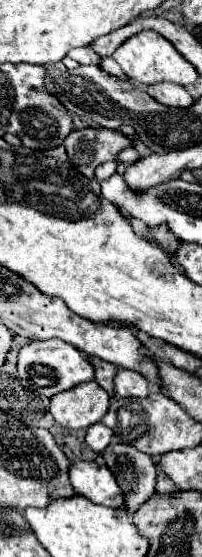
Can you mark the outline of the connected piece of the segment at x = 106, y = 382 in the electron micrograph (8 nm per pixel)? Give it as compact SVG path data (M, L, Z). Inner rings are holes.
M89 356L87 358L91 362L91 366L95 368L95 382L109 394L113 394L113 378L117 374L117 366L115 364L109 364L101 358L95 358L95 356Z

